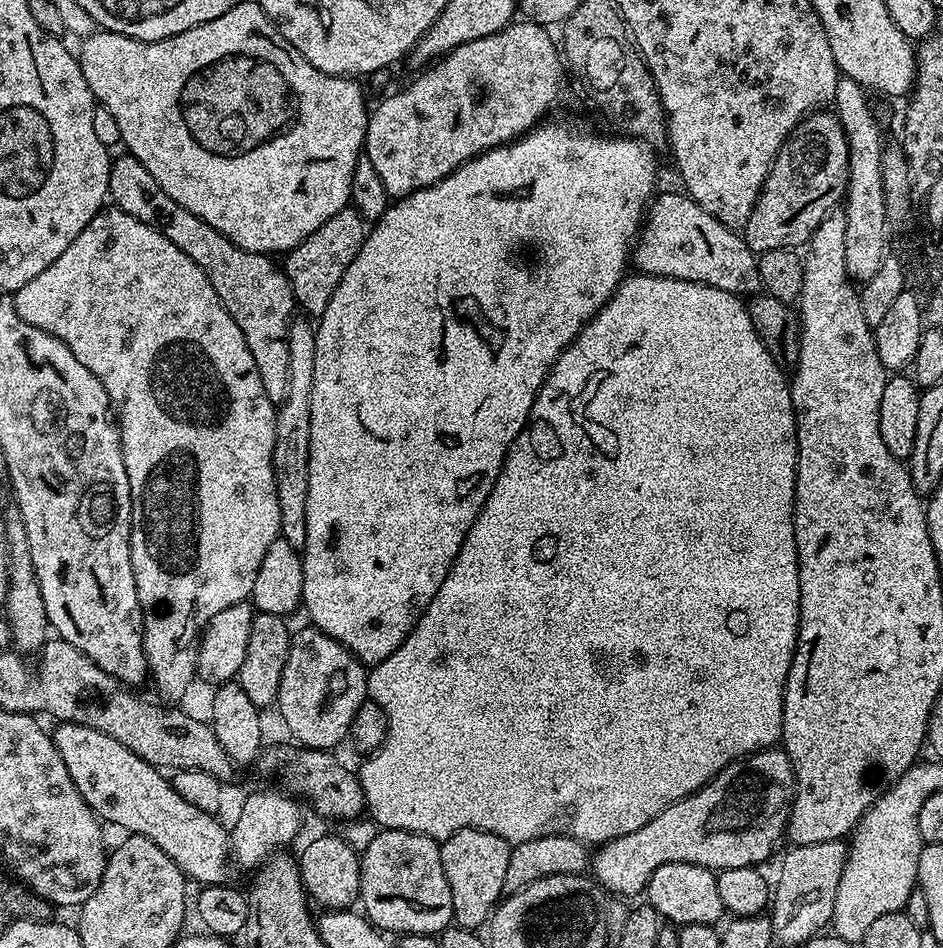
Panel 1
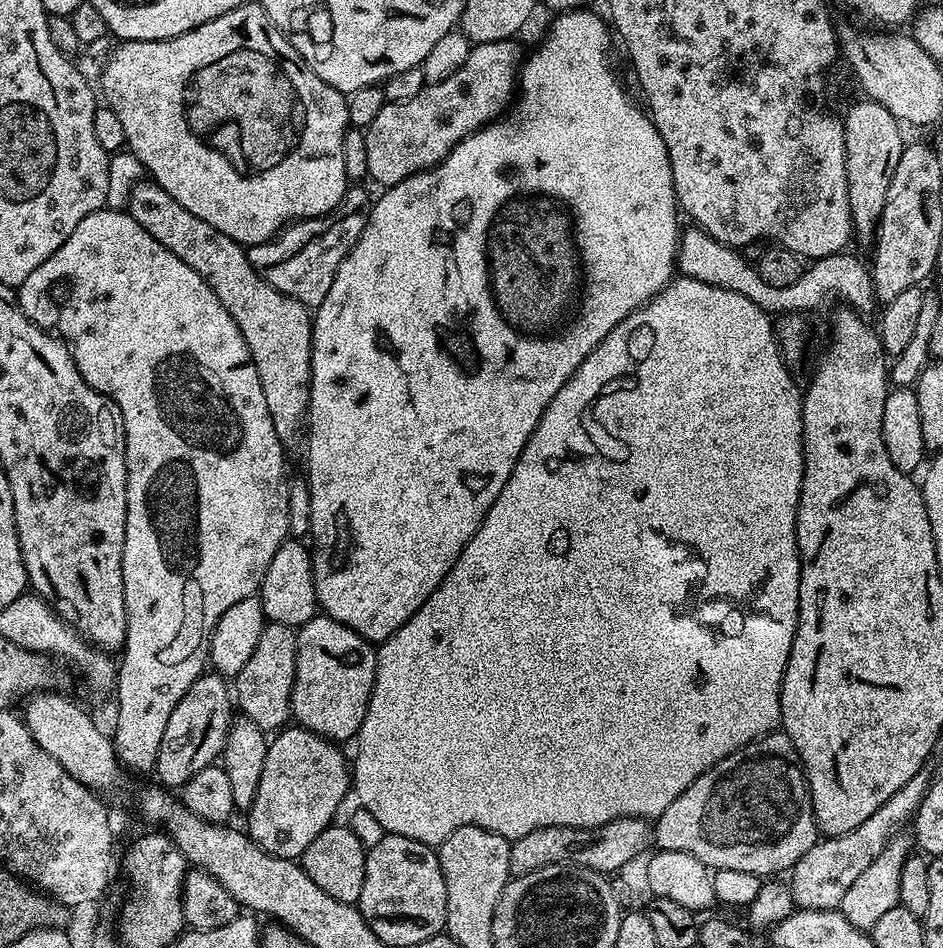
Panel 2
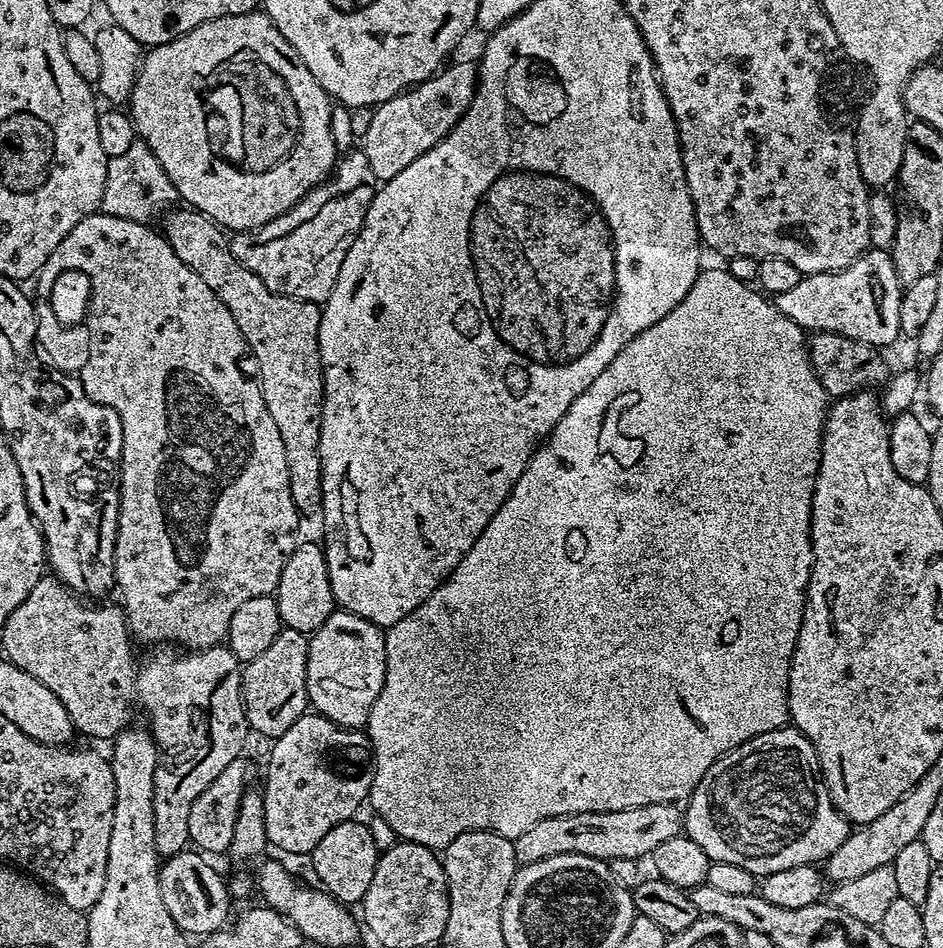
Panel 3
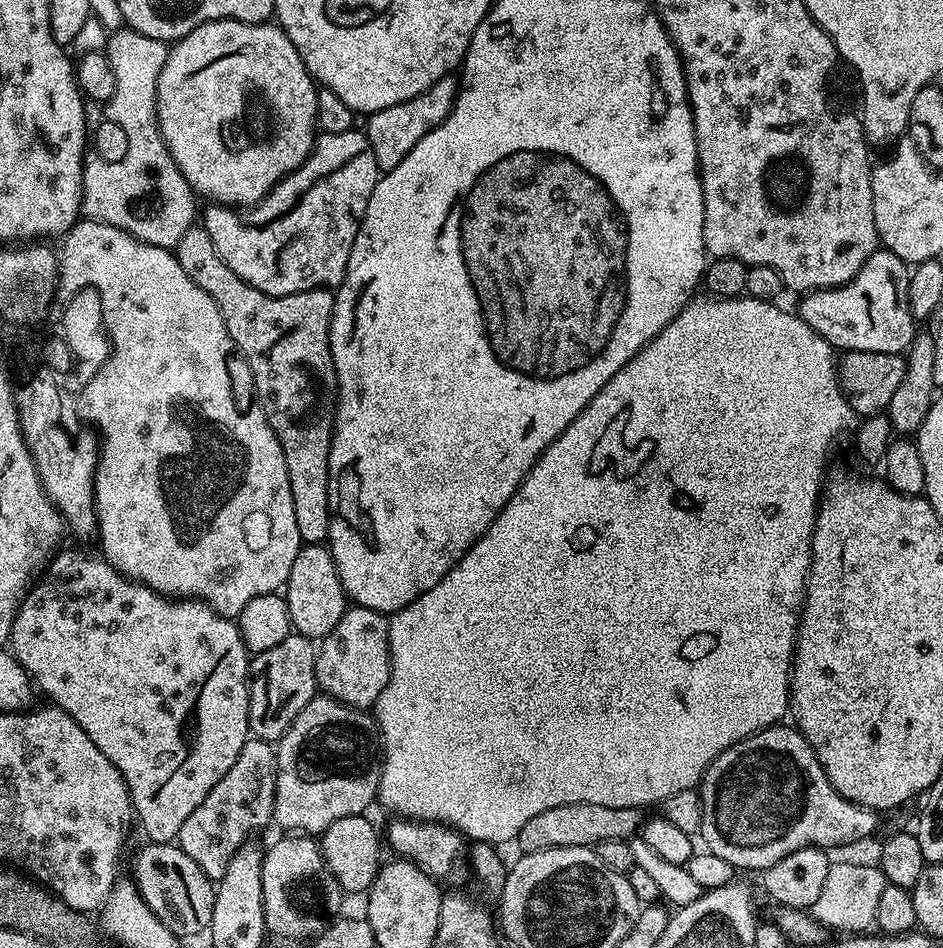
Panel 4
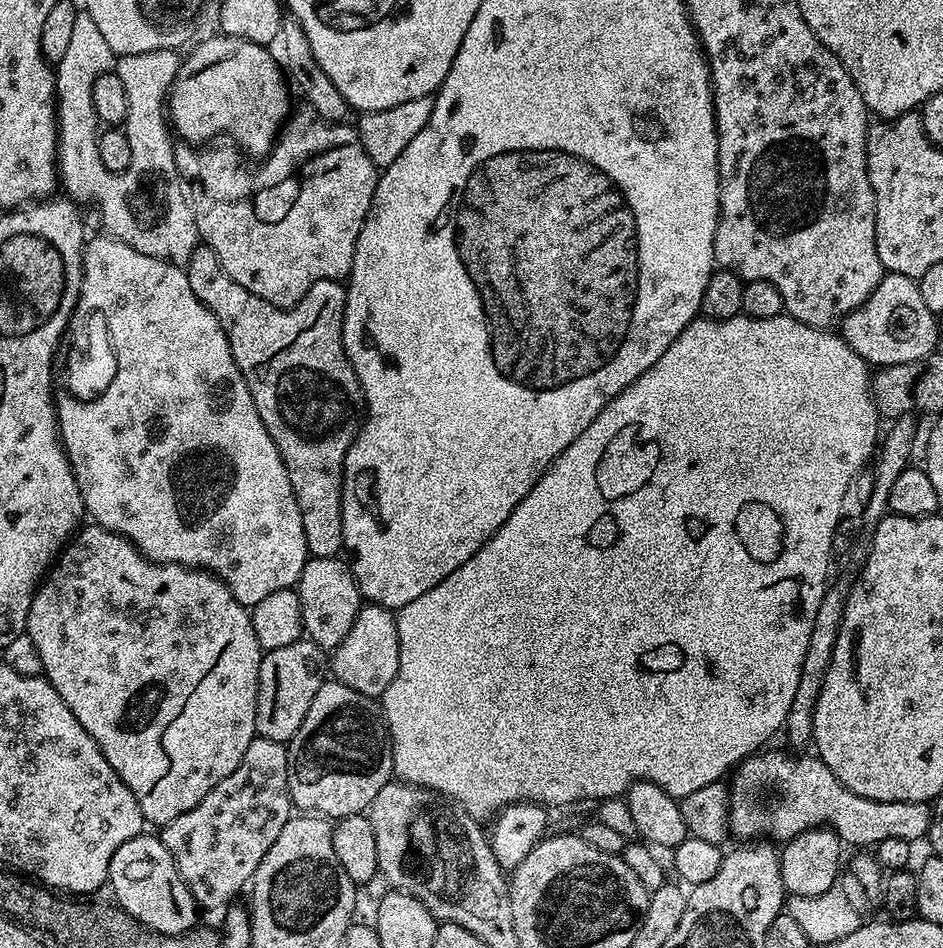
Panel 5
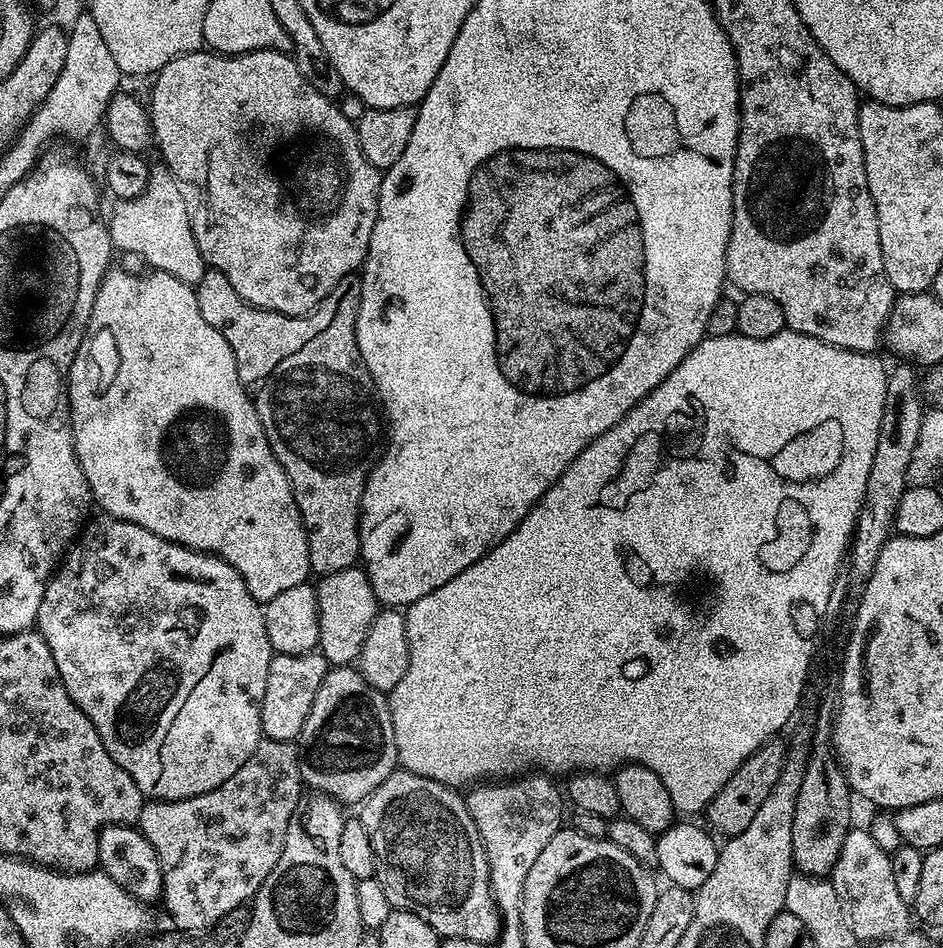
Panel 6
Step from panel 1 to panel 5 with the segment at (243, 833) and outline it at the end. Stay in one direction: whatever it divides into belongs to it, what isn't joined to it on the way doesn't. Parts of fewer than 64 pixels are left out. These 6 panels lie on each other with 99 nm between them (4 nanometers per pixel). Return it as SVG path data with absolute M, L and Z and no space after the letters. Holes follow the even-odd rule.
M335 678L325 679L324 684L318 686L318 694L314 694L314 702L310 702L310 710L306 710L302 726L298 726L298 734L294 734L286 747L290 798L293 805L304 814L337 821L344 816L367 813L378 790L389 784L394 776L392 739L388 737L388 723L384 721L381 701L366 694L358 694L358 690L350 690L350 686Z

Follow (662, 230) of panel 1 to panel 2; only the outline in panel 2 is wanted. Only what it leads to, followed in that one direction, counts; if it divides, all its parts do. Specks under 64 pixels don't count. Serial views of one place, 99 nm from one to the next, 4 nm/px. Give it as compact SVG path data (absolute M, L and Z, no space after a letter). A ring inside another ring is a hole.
M688 226L683 229L676 249L676 266L680 276L689 276L710 286L734 290L742 294L742 298L750 298L754 306L769 314L820 310L831 296L841 296L845 305L861 314L868 314L872 304L877 303L872 274L865 261L863 264L858 257L851 256L850 253L848 250L835 252L832 256L824 256L821 260L809 263L802 278L798 278L798 282L793 282L791 286L770 286L760 277L755 263L745 258L743 251L729 248L700 228Z

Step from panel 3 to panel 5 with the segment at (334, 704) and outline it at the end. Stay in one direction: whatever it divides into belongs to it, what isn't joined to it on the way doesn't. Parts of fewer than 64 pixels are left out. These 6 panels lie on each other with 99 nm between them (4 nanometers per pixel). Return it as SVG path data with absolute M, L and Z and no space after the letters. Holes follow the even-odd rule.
M365 603L350 634L331 653L330 672L335 679L350 686L350 690L358 690L358 694L383 697L386 686L390 686L394 674L398 674L398 626L393 609Z

